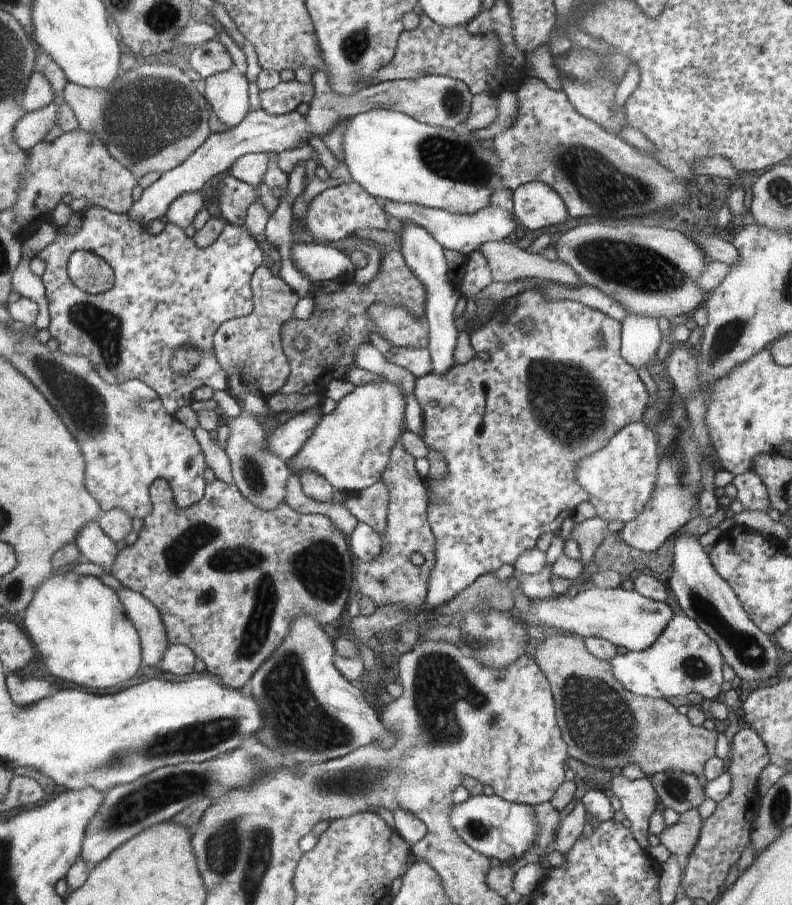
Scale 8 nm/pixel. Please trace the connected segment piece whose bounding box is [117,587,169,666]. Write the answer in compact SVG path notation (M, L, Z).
M123 587L117 595L133 626L141 634L142 660L147 666L158 666L169 646L158 610L134 590Z

